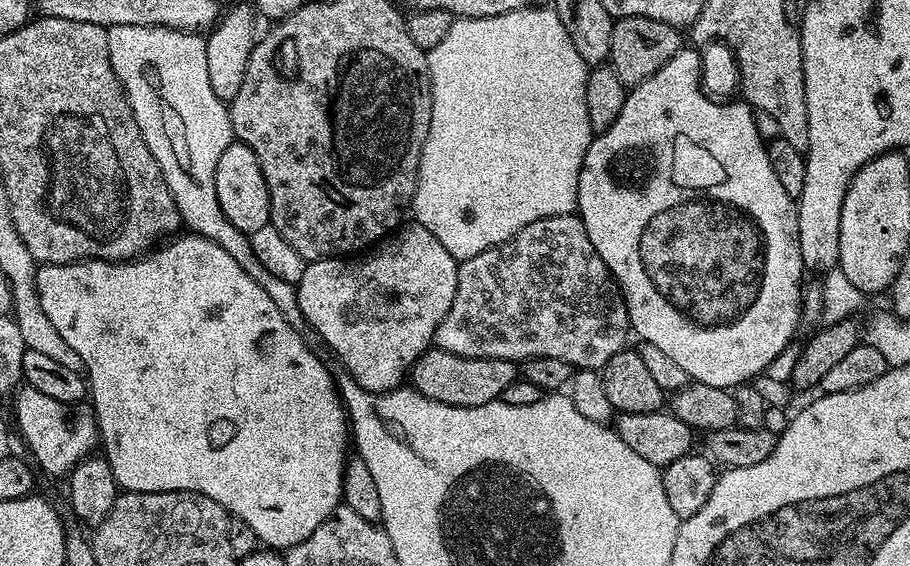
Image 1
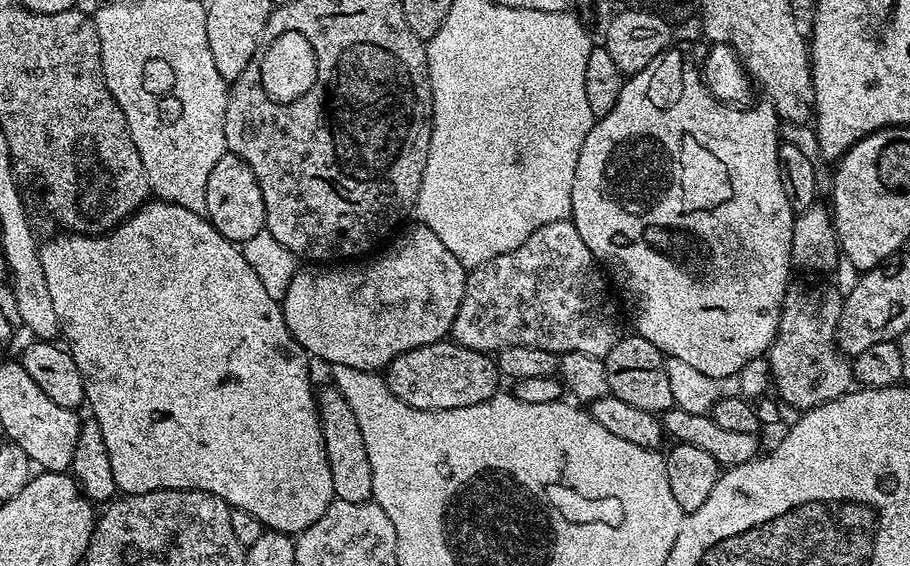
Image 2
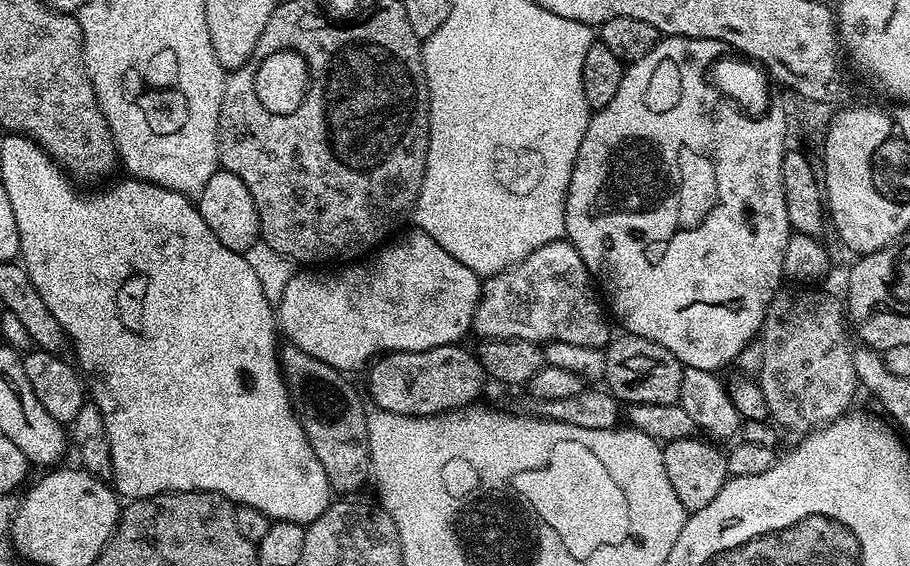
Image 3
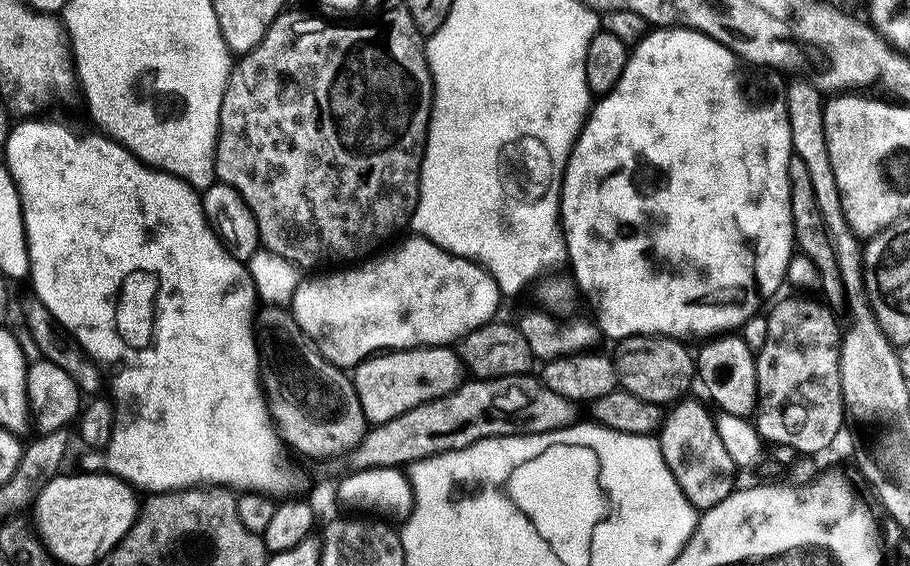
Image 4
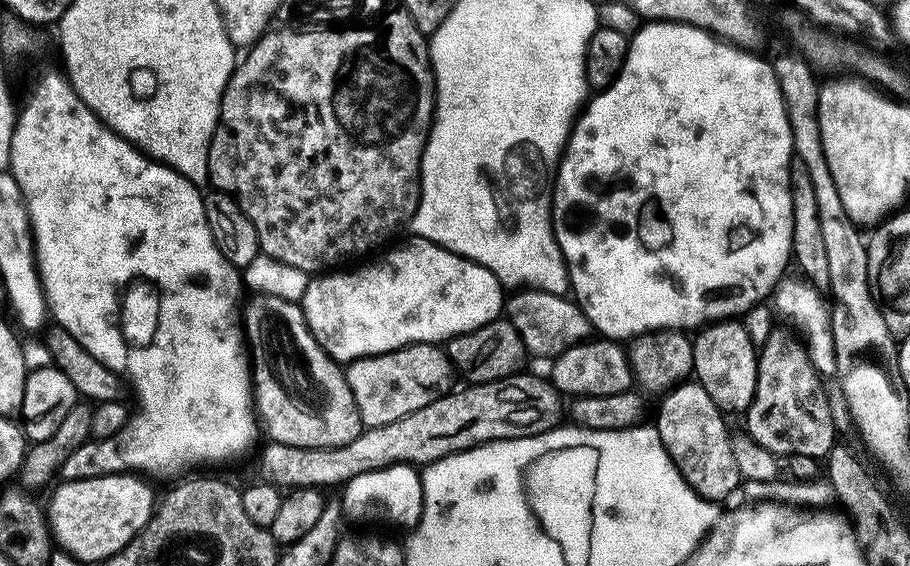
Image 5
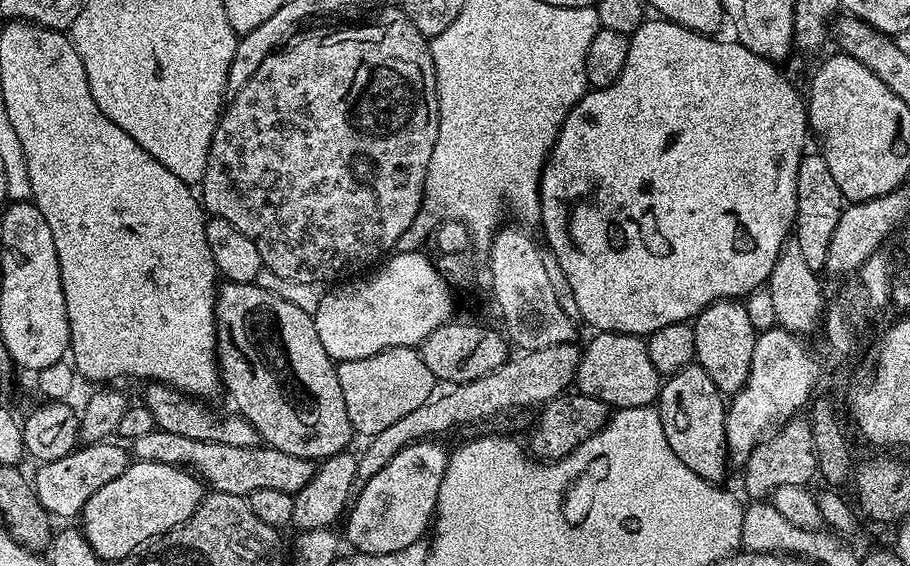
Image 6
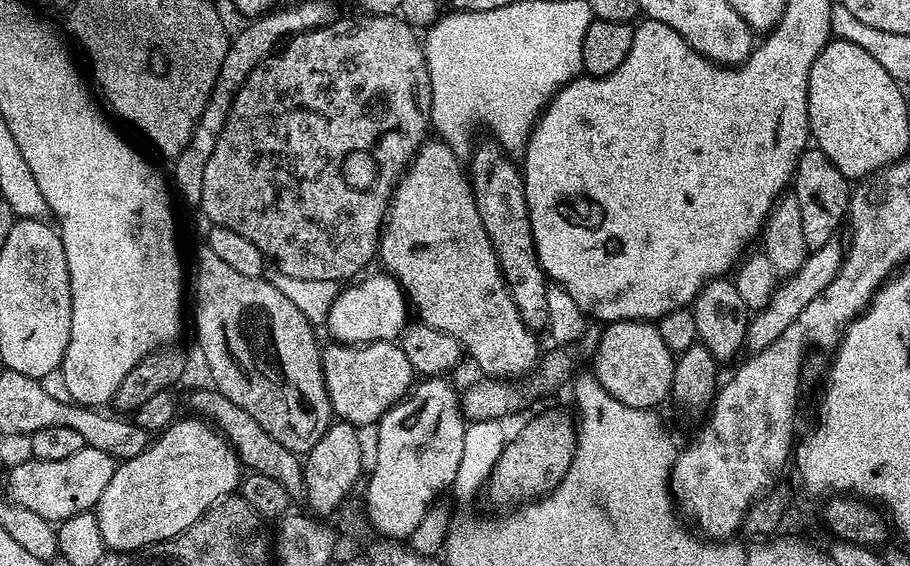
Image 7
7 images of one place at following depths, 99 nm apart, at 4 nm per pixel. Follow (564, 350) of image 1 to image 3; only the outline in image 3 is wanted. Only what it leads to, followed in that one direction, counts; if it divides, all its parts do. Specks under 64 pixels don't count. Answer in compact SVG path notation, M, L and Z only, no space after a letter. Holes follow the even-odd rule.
M561 238L559 240L555 240L554 242L550 242L546 246L538 246L538 250L534 250L534 254L530 254L525 258L525 260L519 260L513 268L507 268L505 272L499 272L498 274L494 274L493 276L487 277L483 281L482 287L480 289L480 301L478 302L478 306L476 307L476 313L474 314L474 318L472 319L472 332L477 335L477 337L486 339L486 340L529 340L530 342L534 342L535 344L539 344L541 346L548 343L549 340L561 340L562 342L571 342L578 346L594 346L595 348L604 348L605 345L609 343L610 335L608 336L608 316L609 313L606 311L604 313L604 308L600 305L600 300L596 297L596 288L594 285L594 277L591 272L589 272L588 267L586 266L586 262L582 262L582 254L578 254L578 250L574 247L571 242L568 241L567 238Z

